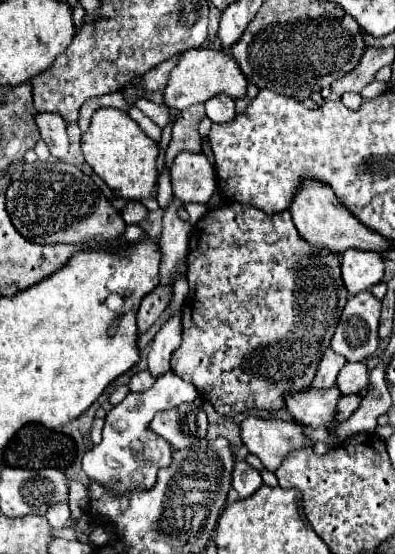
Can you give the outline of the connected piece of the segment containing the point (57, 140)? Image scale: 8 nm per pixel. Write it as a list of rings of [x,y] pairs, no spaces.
[[[37,113],[35,123],[39,127],[41,139],[49,145],[49,151],[53,157],[63,159],[69,149],[69,139],[67,139],[67,121],[63,115],[57,113]]]

